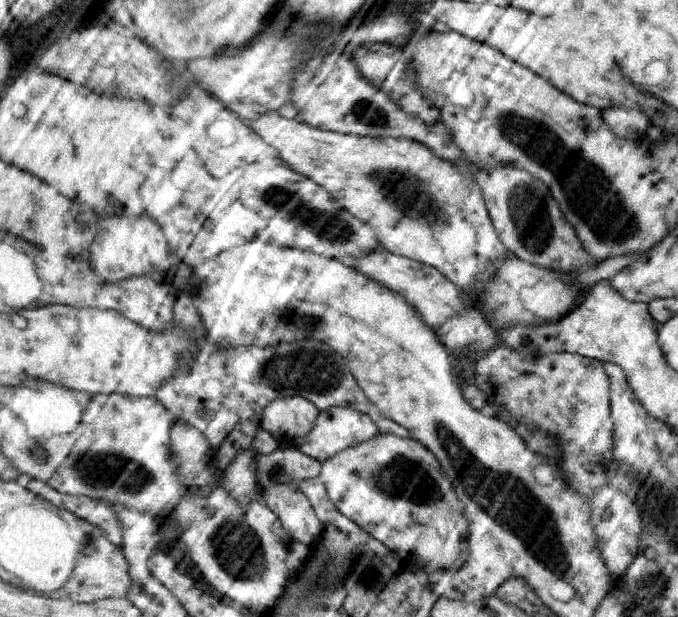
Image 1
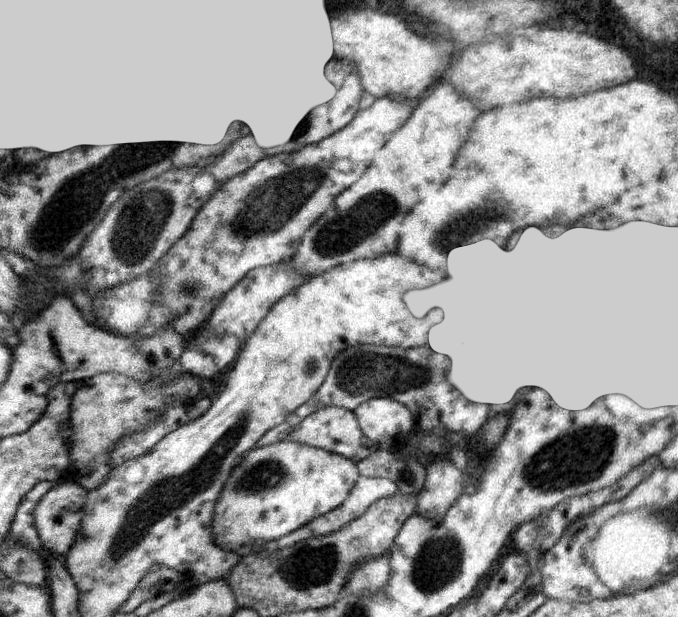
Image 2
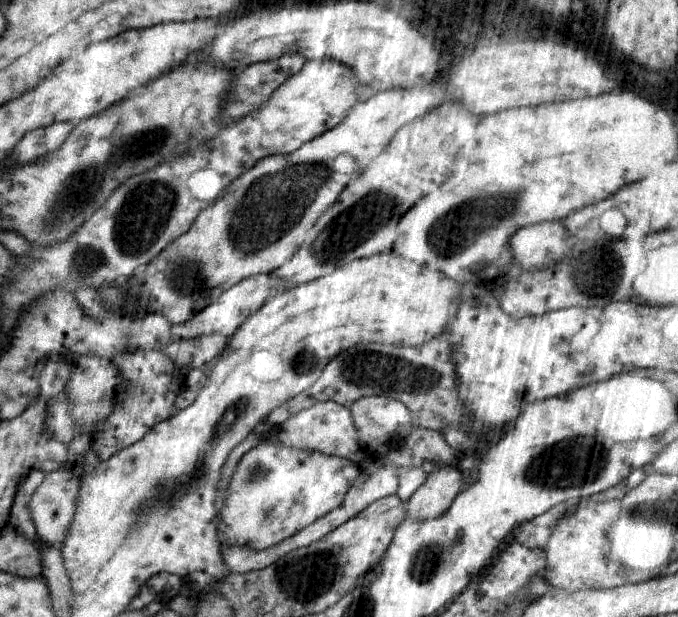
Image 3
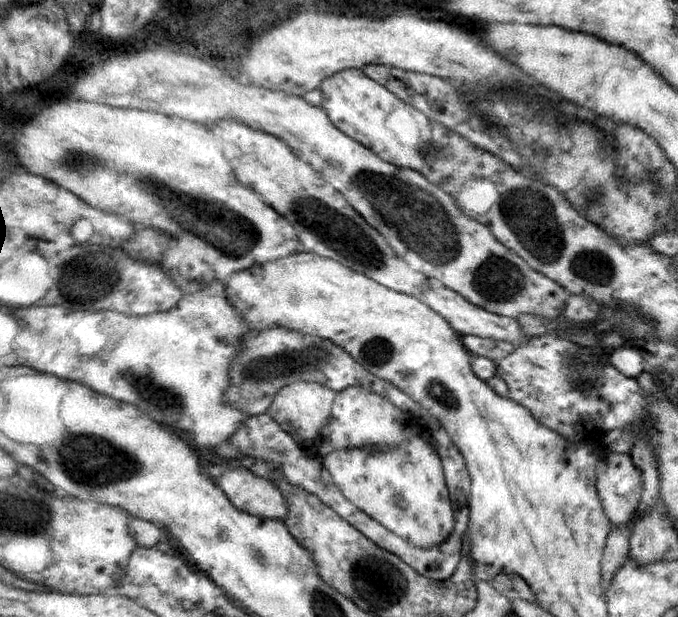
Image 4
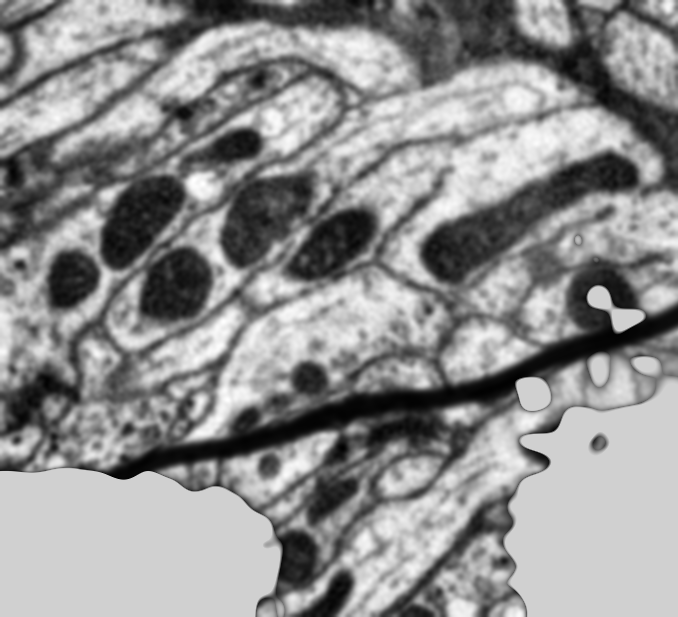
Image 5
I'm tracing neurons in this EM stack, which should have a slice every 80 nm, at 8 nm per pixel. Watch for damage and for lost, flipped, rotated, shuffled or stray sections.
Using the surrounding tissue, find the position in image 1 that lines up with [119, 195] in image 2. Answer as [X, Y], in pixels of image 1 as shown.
[550, 184]

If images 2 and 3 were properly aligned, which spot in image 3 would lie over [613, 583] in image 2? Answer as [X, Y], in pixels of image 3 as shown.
[622, 573]

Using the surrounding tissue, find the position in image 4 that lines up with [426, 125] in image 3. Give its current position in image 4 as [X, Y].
[248, 130]

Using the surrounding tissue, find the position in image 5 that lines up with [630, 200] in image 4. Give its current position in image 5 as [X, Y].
[35, 200]

